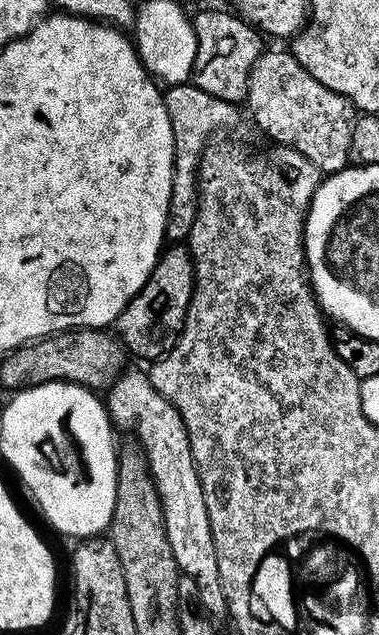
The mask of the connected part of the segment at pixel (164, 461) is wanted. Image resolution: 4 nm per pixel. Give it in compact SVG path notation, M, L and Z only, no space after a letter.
M126 370L108 388L103 399L105 409L109 412L109 422L118 432L130 431L132 438L141 444L145 452L145 460L149 463L149 472L153 484L157 487L159 501L163 509L163 525L167 529L167 541L171 545L171 557L175 557L175 565L180 574L191 577L195 581L195 589L199 589L199 601L210 616L218 617L226 614L223 585L220 583L218 558L215 553L215 541L211 537L211 517L207 517L207 501L203 497L203 485L199 481L197 466L191 453L191 441L187 437L187 429L183 425L183 417L179 417L179 409L167 401L151 385L148 374L144 370Z

